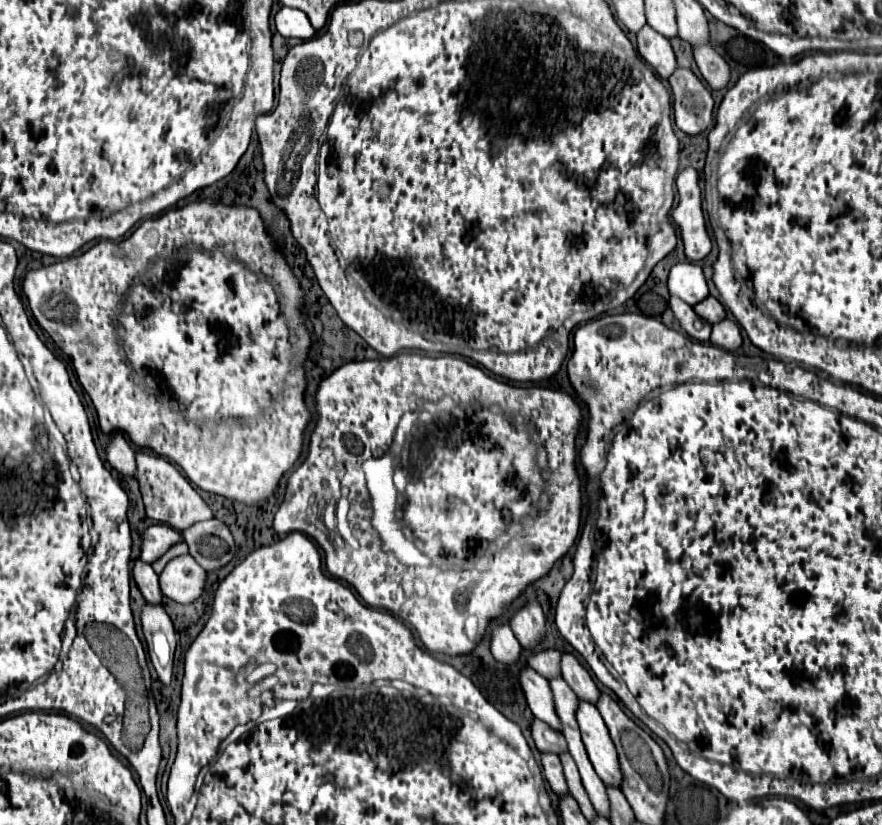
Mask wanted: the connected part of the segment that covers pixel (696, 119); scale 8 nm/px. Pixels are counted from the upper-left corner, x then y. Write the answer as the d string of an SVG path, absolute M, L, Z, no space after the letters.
M677 69L669 77L673 89L675 123L687 135L699 135L713 125L713 97L689 69Z

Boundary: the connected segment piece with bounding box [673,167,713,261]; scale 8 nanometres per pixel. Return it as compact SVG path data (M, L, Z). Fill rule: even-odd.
M687 167L677 177L679 205L673 211L673 221L681 231L685 243L685 255L691 261L701 261L709 255L713 243L705 225L705 215L701 209L701 189L697 171Z

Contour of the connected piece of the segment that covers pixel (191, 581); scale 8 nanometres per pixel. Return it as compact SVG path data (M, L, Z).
M183 555L167 563L165 571L159 575L159 581L165 597L181 605L189 605L205 593L207 571L203 571L191 555Z

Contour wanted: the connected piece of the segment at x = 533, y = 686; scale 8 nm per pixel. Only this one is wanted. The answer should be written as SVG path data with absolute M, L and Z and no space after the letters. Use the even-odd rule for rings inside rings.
M525 667L521 671L519 679L521 679L521 687L523 687L523 693L527 697L527 703L529 703L531 711L533 711L533 715L537 719L545 721L551 729L561 731L561 721L559 721L559 715L555 711L549 681L539 677L539 673L535 673L531 667Z

